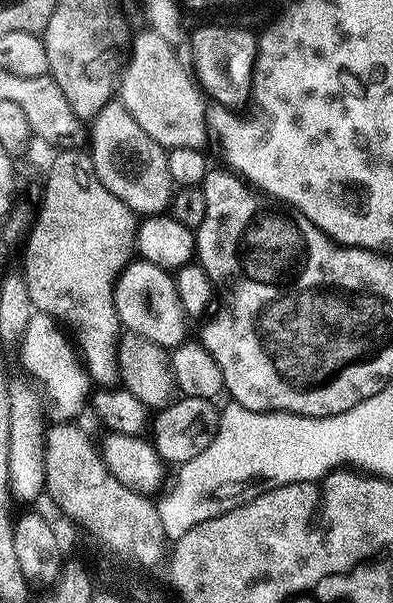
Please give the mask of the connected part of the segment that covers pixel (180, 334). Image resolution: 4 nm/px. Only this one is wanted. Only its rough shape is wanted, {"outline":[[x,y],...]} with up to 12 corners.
{"outline":[[143,260],[116,281],[127,333],[175,348],[186,315],[175,277]]}

